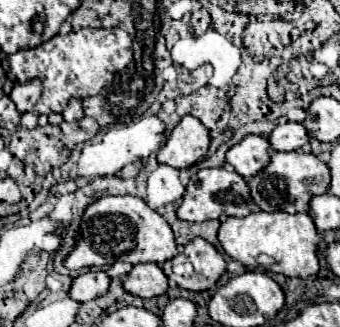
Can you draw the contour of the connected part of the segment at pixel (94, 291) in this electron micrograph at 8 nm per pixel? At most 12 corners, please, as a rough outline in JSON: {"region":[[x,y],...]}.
{"region":[[102,270],[74,278],[70,298],[90,302],[110,288]]}

